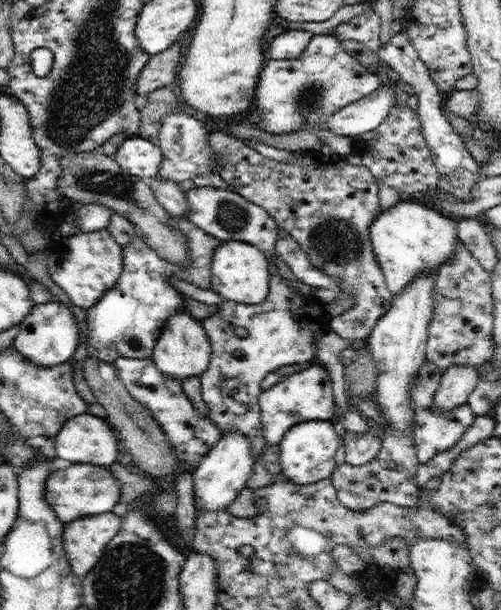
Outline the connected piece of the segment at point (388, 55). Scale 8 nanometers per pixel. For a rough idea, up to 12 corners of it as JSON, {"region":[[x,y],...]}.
{"region":[[408,34],[376,52],[418,95],[437,187],[472,199],[478,162],[444,115],[444,94]]}

